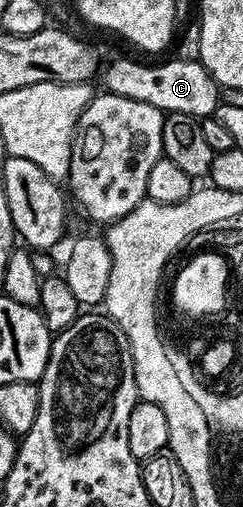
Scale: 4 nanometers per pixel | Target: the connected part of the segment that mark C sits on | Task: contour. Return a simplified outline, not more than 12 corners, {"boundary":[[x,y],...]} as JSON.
{"boundary":[[122,57],[105,92],[196,118],[218,112],[201,60],[141,65]]}

